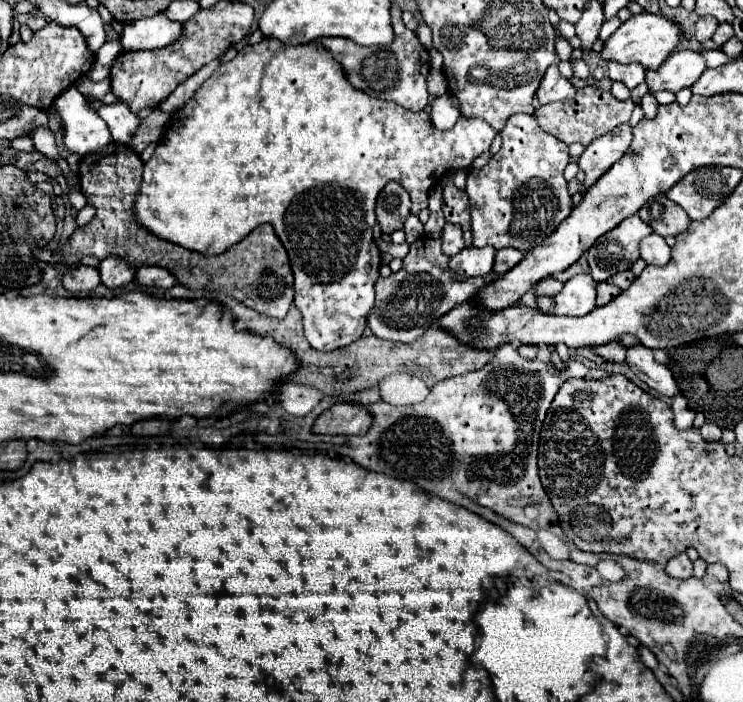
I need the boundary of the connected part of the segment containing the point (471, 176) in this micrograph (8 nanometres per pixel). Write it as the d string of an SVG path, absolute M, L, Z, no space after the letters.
M526 113L512 115L500 135L504 139L502 149L482 169L470 169L466 179L472 213L472 245L492 245L496 249L516 247L526 253L550 237L574 207L562 175L570 159L568 145L542 131L534 115Z

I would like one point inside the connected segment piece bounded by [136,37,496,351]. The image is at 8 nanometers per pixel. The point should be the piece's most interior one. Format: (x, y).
(278, 135)

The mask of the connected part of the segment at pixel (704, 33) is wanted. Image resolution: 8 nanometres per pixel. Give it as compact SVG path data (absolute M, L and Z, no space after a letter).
M700 17L698 23L696 23L696 33L694 33L694 37L696 37L700 43L704 43L704 41L712 39L712 35L714 35L716 29L718 29L718 21L714 21L714 17Z

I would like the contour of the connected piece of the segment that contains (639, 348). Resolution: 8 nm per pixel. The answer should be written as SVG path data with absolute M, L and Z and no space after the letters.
M636 345L628 349L628 357L626 363L630 365L630 369L654 391L658 391L664 397L676 397L680 395L680 389L670 373L670 369L666 365L660 365L654 361L652 349L644 347L644 345Z

